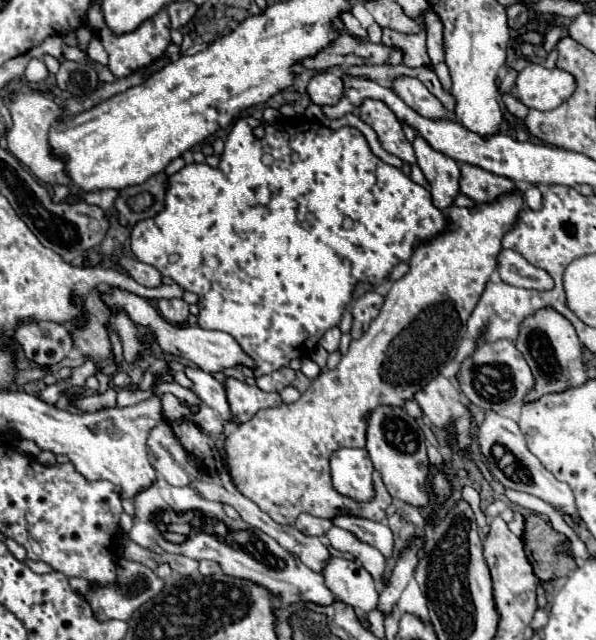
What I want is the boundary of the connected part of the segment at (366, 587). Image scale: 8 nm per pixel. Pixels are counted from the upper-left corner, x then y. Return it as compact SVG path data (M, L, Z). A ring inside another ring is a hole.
M333 557L325 571L325 585L347 605L359 613L369 613L377 607L377 587L369 571L365 571L357 561Z

